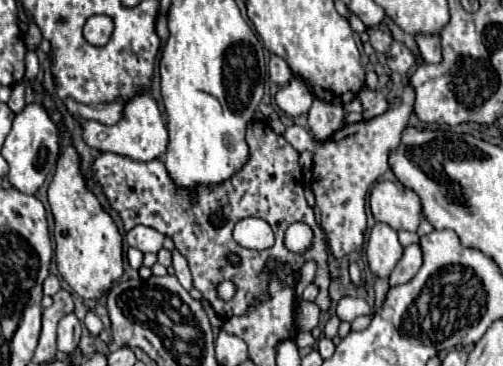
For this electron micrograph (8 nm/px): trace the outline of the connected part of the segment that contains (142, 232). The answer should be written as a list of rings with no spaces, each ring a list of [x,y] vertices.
[[[136,225],[134,229],[130,229],[126,233],[126,241],[128,241],[130,247],[140,249],[142,253],[158,253],[162,249],[164,235],[158,233],[156,229],[152,229],[152,227]]]

